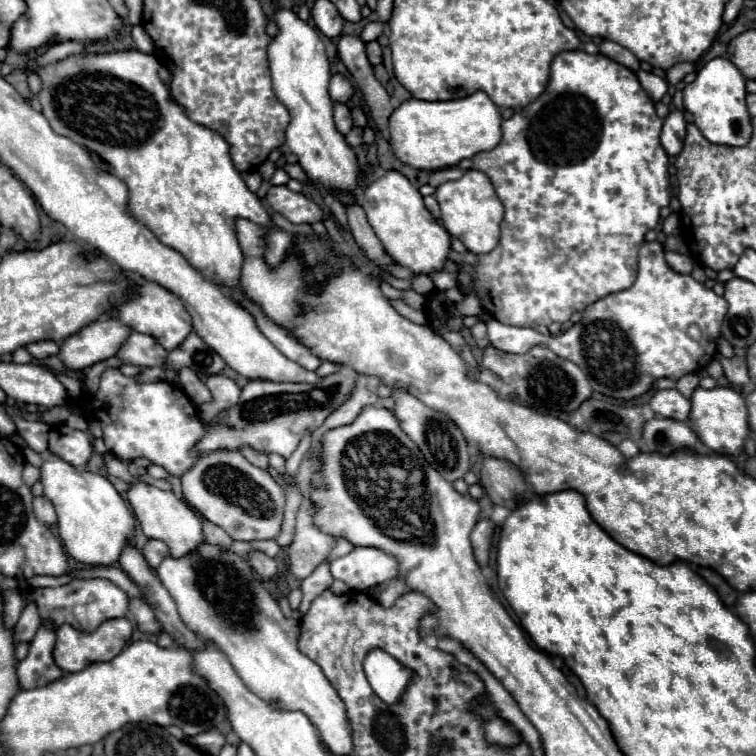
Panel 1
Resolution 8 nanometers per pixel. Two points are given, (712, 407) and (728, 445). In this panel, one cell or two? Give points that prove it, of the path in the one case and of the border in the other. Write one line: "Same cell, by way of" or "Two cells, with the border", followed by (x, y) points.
Same cell, by way of (721, 426)

